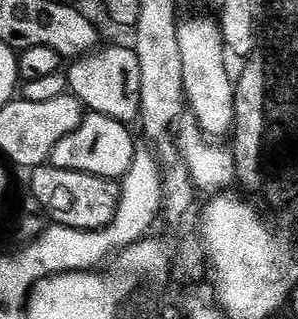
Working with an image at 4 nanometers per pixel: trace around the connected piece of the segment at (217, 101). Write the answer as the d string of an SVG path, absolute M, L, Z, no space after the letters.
M189 18L177 28L179 36L179 56L183 56L183 84L188 109L193 109L192 121L201 127L202 134L213 140L221 140L232 131L235 116L234 75L229 75L229 66L225 63L227 51L223 44L218 19Z

